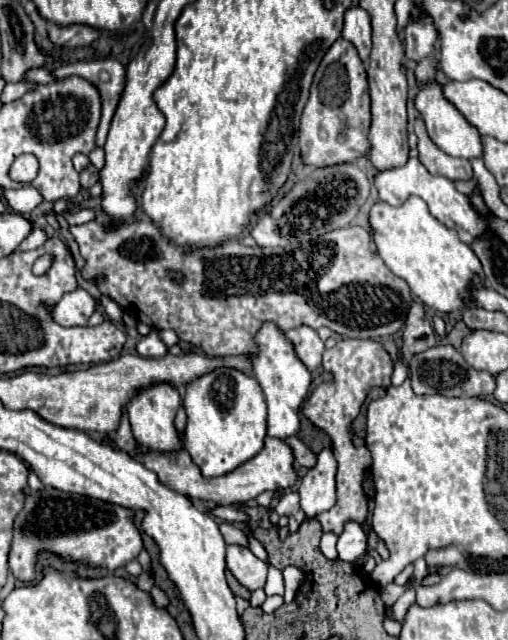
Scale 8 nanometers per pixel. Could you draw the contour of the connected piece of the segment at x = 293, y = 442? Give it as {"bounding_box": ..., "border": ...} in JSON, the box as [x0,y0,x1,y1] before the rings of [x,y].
{"bounding_box":[284,437,316,469],"border":[[[288,437],[284,439],[284,443],[292,449],[292,455],[294,455],[294,467],[298,469],[310,469],[314,463],[316,463],[316,455],[298,439],[298,437]]]}

